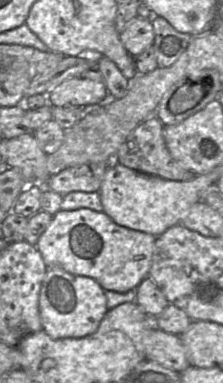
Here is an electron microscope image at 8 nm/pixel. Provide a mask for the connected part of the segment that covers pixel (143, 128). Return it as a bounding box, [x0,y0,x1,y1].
[115,116,196,181]

